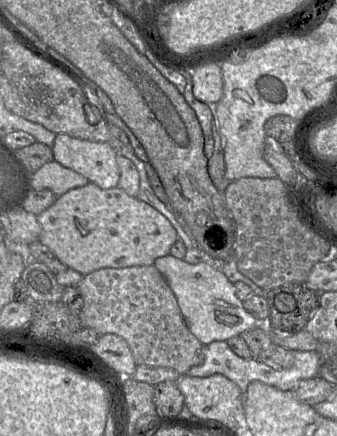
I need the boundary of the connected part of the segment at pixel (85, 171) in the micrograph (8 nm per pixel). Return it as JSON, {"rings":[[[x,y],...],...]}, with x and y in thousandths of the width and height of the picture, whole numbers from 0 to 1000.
{"rings":[[[172,305],[154,351],[160,369],[255,406],[297,431],[350,427],[356,392],[344,349],[318,326],[273,326]]]}

